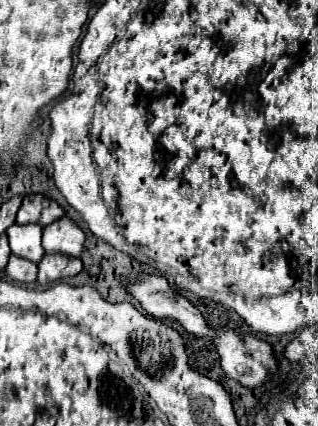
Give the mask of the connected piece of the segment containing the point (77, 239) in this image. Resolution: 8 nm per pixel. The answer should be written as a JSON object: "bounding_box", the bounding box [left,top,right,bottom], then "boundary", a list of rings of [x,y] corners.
{"bounding_box":[42,215,84,257],"boundary":[[[66,215],[42,229],[42,245],[46,253],[64,253],[70,257],[80,257],[84,239],[84,231],[76,225],[76,221]]]}

